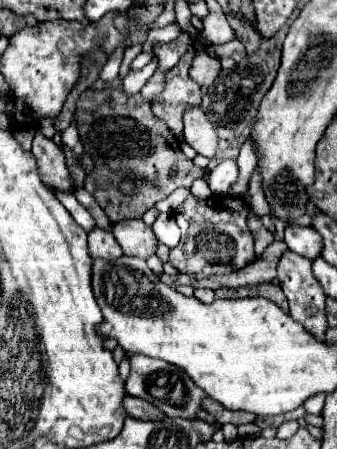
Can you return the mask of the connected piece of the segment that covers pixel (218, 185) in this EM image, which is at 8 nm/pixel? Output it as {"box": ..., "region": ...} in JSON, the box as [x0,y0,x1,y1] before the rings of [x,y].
{"box":[207,160,237,196],"region":[[[225,160],[215,170],[211,170],[207,184],[215,196],[221,196],[235,180],[237,180],[237,164],[233,160]]]}

